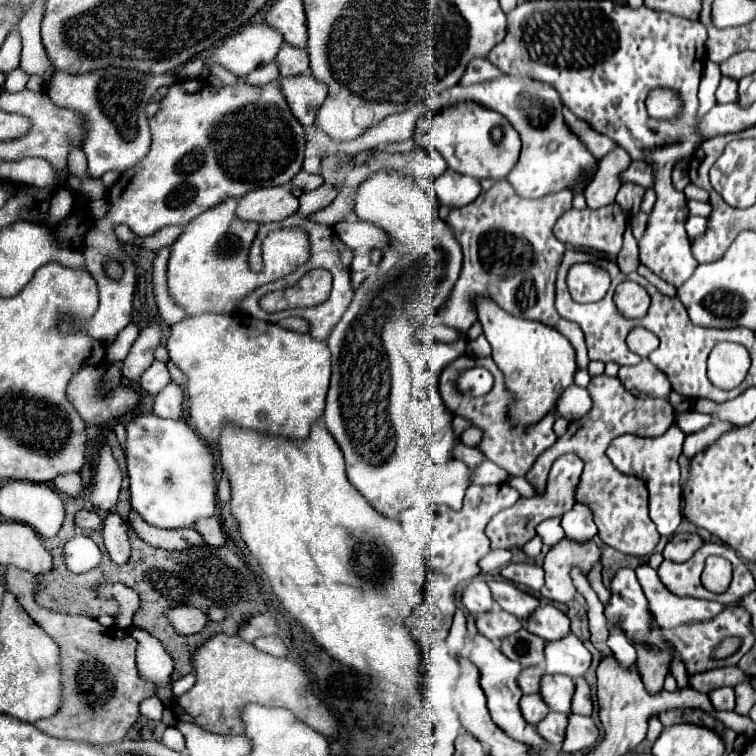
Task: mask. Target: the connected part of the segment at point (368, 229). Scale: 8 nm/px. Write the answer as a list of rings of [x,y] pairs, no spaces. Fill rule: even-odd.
[[[341,221],[335,225],[335,231],[339,235],[339,239],[349,245],[349,249],[353,249],[355,253],[369,253],[373,249],[381,249],[385,251],[385,247],[389,247],[391,239],[385,237],[385,231],[381,231],[381,227],[377,229],[373,223],[367,221]]]

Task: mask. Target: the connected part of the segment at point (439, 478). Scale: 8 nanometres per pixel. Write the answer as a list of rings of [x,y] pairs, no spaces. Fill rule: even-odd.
[[[457,459],[429,467],[433,467],[427,491],[429,501],[437,505],[449,505],[451,509],[459,509],[463,503],[465,489],[469,487],[469,467]]]

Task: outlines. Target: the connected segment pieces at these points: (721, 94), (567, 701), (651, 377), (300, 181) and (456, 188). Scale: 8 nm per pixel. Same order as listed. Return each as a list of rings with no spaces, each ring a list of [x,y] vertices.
[[[725,77],[717,87],[717,103],[733,103],[733,101],[737,101],[737,81]]]
[[[543,675],[539,695],[545,699],[551,711],[569,713],[573,697],[573,679],[569,679],[567,675]]]
[[[643,359],[639,365],[621,367],[619,381],[635,395],[641,397],[665,397],[671,391],[669,379],[663,371],[659,371],[649,359]]]
[[[301,169],[301,171],[293,177],[291,185],[293,185],[293,187],[299,187],[299,189],[303,189],[303,191],[313,191],[313,189],[317,189],[317,187],[323,185],[323,177],[321,177],[321,175],[311,175],[311,173],[307,173],[305,169]]]
[[[447,169],[443,175],[435,179],[435,191],[439,205],[461,207],[471,203],[481,193],[481,185],[477,179],[469,175],[461,175],[453,169]]]

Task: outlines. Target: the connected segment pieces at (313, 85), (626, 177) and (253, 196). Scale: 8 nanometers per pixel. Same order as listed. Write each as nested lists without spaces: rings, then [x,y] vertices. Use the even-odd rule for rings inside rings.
[[[295,75],[279,79],[281,93],[289,103],[289,109],[301,125],[313,125],[315,113],[327,97],[327,87],[313,79],[313,75]]]
[[[631,161],[629,167],[625,171],[621,171],[621,179],[625,181],[633,181],[637,185],[641,185],[643,189],[653,187],[653,169],[645,163],[645,161]]]
[[[289,185],[265,187],[249,191],[237,201],[237,217],[253,223],[273,223],[283,221],[297,213],[299,199],[291,193]]]

